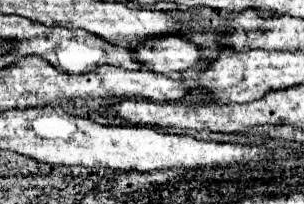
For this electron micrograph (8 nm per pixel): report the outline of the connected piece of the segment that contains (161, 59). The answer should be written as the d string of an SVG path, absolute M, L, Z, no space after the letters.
M181 36L171 38L155 38L151 42L139 42L133 48L135 58L147 70L157 74L175 74L193 68L193 62L201 58L201 50Z

